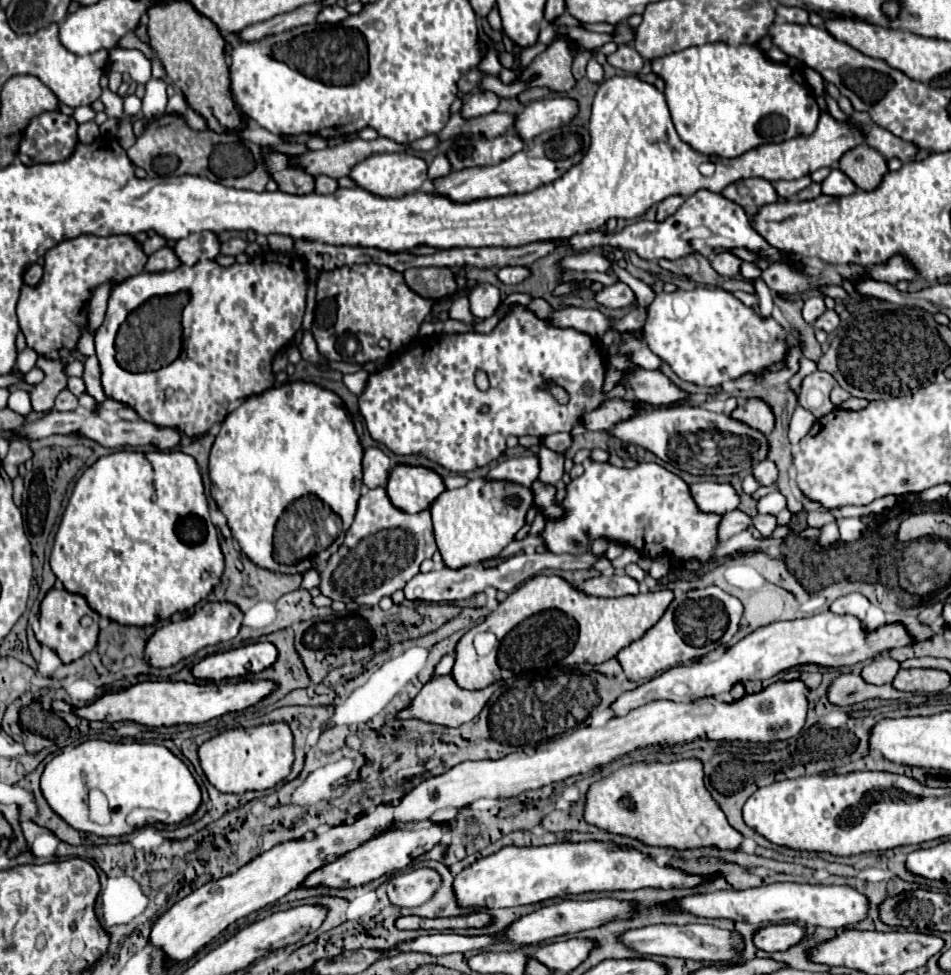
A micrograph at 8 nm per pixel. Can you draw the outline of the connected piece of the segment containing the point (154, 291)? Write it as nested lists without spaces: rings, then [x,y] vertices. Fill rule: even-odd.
[[[264,252],[246,264],[228,268],[208,260],[194,266],[180,264],[176,270],[160,274],[140,272],[122,280],[110,290],[106,318],[94,332],[106,396],[126,402],[156,426],[178,428],[184,436],[206,432],[214,422],[224,420],[228,404],[272,388],[272,360],[300,330],[306,310],[306,288],[306,264],[296,256],[276,252]],[[182,290],[190,294],[190,302],[182,312],[186,353],[158,372],[122,372],[114,360],[114,336],[122,320],[150,296]]]

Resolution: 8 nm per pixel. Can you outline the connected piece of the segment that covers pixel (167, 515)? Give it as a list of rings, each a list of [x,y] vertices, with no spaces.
[[[120,450],[98,458],[74,486],[54,540],[50,566],[68,592],[82,594],[94,612],[124,626],[152,626],[174,612],[196,606],[214,590],[224,570],[196,460],[178,450]]]

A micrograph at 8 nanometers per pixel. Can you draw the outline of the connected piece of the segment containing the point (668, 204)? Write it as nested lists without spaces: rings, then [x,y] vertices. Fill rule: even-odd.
[[[668,196],[666,200],[662,200],[660,204],[658,204],[658,212],[656,212],[656,222],[662,222],[662,220],[666,220],[668,216],[672,216],[678,208],[680,208],[680,204],[684,202],[684,198],[682,196]]]

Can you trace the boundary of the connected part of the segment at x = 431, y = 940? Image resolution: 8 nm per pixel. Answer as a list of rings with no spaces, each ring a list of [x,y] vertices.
[[[436,932],[436,934],[426,934],[426,936],[420,936],[408,944],[400,944],[400,950],[392,950],[390,954],[398,954],[398,952],[426,952],[426,954],[434,954],[434,956],[440,956],[440,954],[452,954],[452,952],[468,952],[468,950],[476,950],[476,948],[484,948],[488,944],[494,944],[498,942],[500,938],[492,938],[492,936],[476,936],[476,938],[470,938],[470,936],[460,936],[460,934],[442,934],[442,932]]]

